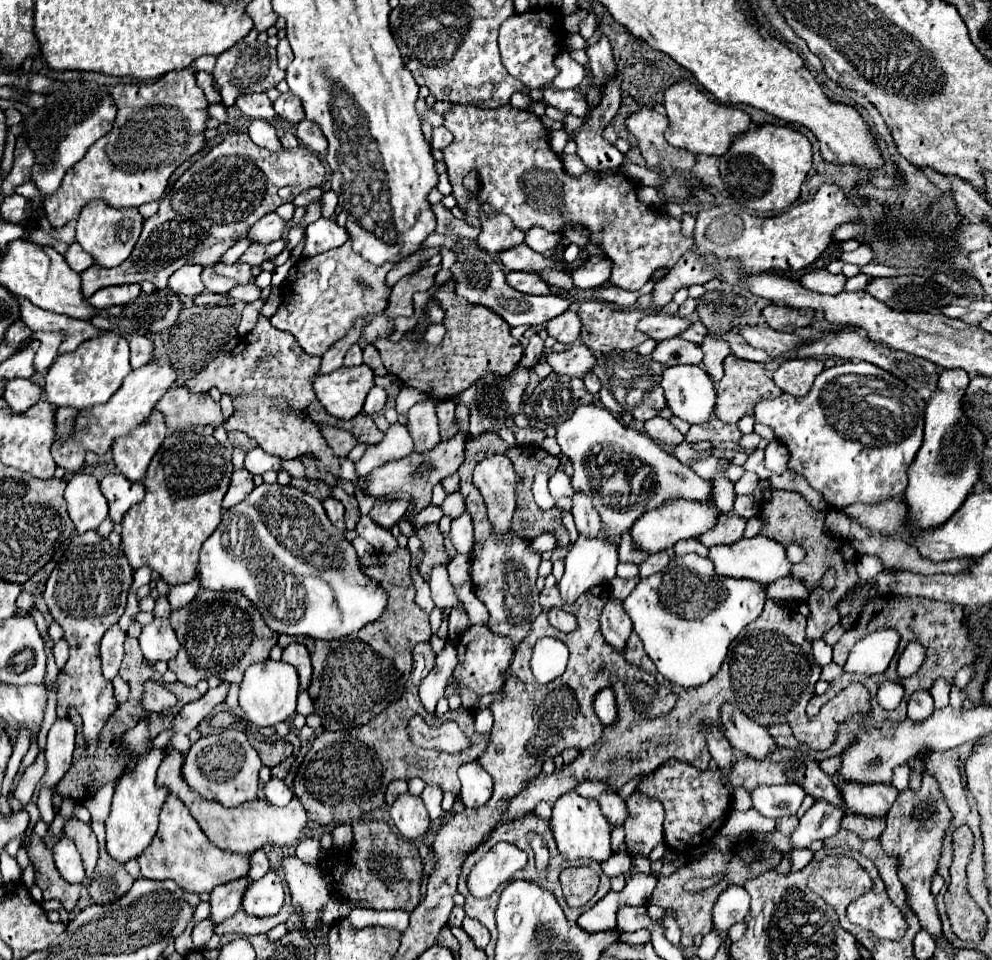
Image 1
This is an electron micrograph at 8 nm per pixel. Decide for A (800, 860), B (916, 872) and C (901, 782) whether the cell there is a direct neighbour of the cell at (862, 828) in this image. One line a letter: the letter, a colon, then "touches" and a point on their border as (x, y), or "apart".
A: apart
B: touches (884, 828)
C: apart

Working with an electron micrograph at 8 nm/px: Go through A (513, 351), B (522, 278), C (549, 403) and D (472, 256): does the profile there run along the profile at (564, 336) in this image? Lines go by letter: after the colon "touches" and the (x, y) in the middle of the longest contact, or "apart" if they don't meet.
A: apart
B: apart
C: apart
D: touches (556, 315)

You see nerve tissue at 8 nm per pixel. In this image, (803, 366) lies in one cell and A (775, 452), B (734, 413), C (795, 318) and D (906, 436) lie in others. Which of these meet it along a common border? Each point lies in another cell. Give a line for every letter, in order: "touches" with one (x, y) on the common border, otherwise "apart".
A: apart
B: touches (776, 384)
C: apart
D: touches (807, 393)

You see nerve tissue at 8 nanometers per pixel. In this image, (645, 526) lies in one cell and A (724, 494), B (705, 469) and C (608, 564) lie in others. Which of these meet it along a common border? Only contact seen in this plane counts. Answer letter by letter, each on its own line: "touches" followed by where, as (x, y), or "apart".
A: touches (715, 506)
B: apart
C: apart

